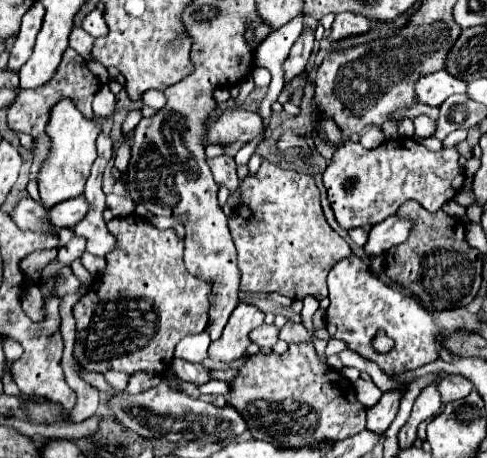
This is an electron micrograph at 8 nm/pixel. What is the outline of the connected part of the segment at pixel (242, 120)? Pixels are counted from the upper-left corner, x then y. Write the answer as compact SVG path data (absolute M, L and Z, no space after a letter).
M243 108L225 110L217 122L207 124L207 132L203 144L233 144L233 142L249 142L259 136L263 130L261 116L257 112L247 112Z

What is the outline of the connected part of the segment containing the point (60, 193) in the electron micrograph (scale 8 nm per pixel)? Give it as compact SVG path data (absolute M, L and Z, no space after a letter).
M63 98L53 106L51 118L47 124L47 136L51 138L51 148L49 148L49 156L47 156L47 160L41 166L39 176L37 176L41 204L45 208L55 206L55 202L63 202L67 198L75 198L75 196L83 194L85 182L87 182L89 172L91 172L91 164L97 158L95 140L101 132L103 132L101 122L85 118L77 110L73 100Z

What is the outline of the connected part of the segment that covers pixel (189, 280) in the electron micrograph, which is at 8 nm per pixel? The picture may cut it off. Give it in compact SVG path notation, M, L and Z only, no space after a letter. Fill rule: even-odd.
M139 216L113 218L107 228L117 238L115 248L105 256L107 268L93 280L89 292L73 308L77 320L75 358L83 368L101 374L107 370L163 374L171 366L177 342L187 334L199 334L205 330L211 288L207 282L187 272L183 264L183 240L177 238L175 230L159 230Z

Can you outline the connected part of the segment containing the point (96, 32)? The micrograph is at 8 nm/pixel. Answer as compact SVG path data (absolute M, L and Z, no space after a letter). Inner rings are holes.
M99 10L89 12L83 20L83 30L89 32L93 38L101 38L103 34L107 34L107 24L103 20L103 14Z

